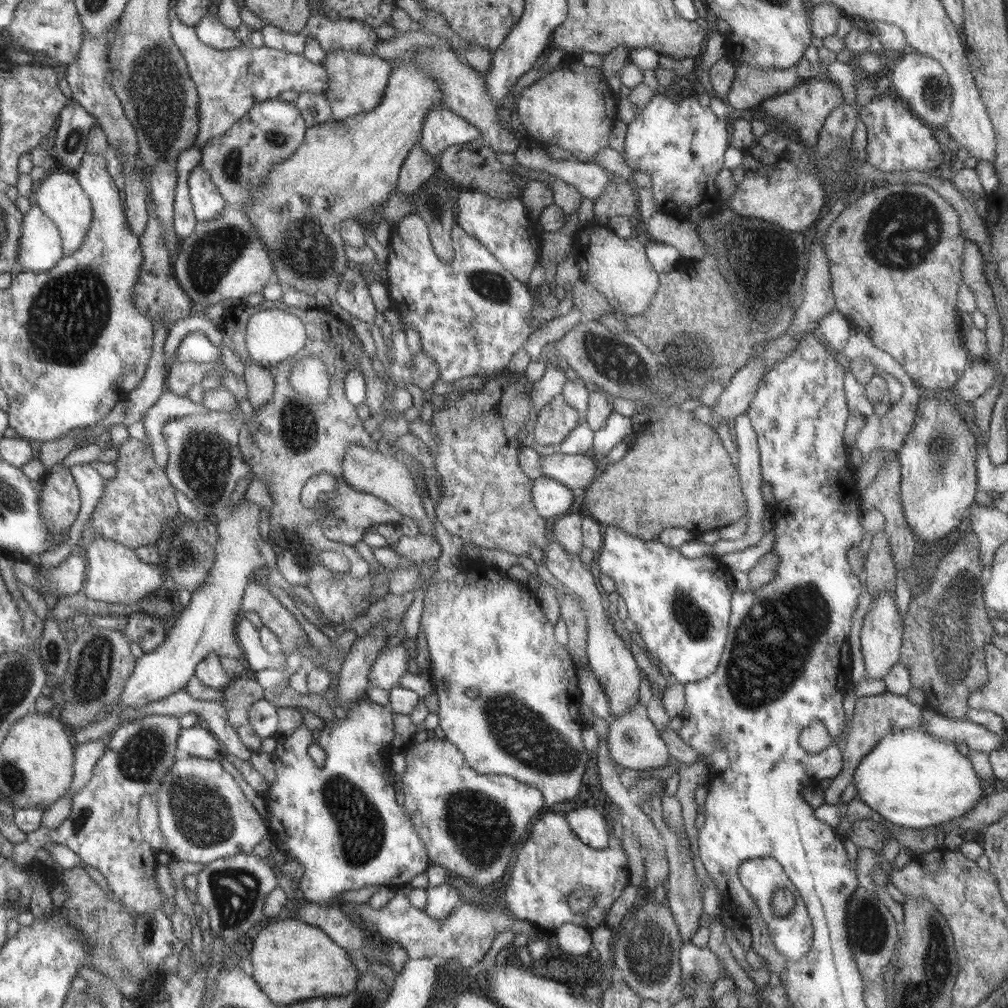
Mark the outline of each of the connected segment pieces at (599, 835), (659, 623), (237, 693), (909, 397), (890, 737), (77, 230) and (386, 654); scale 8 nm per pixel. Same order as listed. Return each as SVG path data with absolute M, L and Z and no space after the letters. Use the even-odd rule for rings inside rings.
M578 808L565 815L571 829L588 846L596 850L609 847L610 820L596 812L596 808Z
M616 526L605 527L605 531L603 532L603 545L599 552L598 566L601 569L600 573L609 576L614 581L616 592L618 592L619 596L624 600L624 604L626 604L628 611L627 618L633 620L635 626L638 627L638 630L635 631L638 636L637 638L642 638L644 644L646 644L646 648L662 662L665 668L668 668L668 674L672 679L682 684L688 684L691 682L703 681L705 678L708 678L720 664L729 631L730 614L732 614L732 611L730 611L730 601L732 592L734 592L736 588L733 574L728 571L728 567L722 564L719 558L715 558L714 556L703 556L702 558L696 558L694 560L685 558L679 549L676 549L675 547L669 547L659 540L651 541L650 539L638 538L636 535L631 535L619 530L619 527Z
M248 669L239 677L219 690L223 694L224 708L230 724L239 734L242 742L252 751L259 752L262 739L254 732L248 719L248 708L253 702L268 697L266 690L261 686L257 670Z
M866 335L866 340L864 340L864 356L868 356L875 367L885 369L886 372L896 377L904 386L903 396L891 405L890 410L882 416L870 416L866 418L868 424L863 426L859 432L855 446L866 458L868 458L871 452L876 449L900 451L900 448L904 445L904 441L906 441L906 437L908 437L908 434L912 431L914 419L916 418L917 406L921 401L923 391L922 388L908 376L908 373L902 368L899 362L896 362L890 355L886 356L884 352L880 352L880 349L868 340L868 335Z
M921 727L889 732L855 766L851 784L856 787L858 798L864 804L894 825L924 829L950 822L967 813L967 810L972 810L983 797L979 774L974 770L971 760L956 747L936 740Z
M68 172L47 173L41 181L36 183L33 203L37 204L54 222L56 227L60 226L60 235L64 234L63 250L68 254L75 253L86 240L88 228L94 220L94 207L91 200L88 200L88 193L80 188L81 184Z
M404 641L379 651L369 674L369 687L390 690L399 685L399 680L408 672L408 651Z

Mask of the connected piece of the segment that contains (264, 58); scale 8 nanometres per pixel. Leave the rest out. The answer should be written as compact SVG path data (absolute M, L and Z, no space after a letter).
M174 8L170 18L175 45L182 51L199 92L200 126L194 146L202 148L211 138L227 133L259 102L278 99L286 91L324 95L328 89L327 69L308 61L304 54L288 53L266 45L254 47L249 43L230 50L216 50L198 37L194 26L178 19Z

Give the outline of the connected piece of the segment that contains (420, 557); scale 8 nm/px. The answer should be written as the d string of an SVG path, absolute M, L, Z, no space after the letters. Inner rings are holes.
M418 534L416 536L404 535L397 542L389 545L389 547L393 548L397 554L410 559L416 566L437 560L442 551L438 539L427 534Z

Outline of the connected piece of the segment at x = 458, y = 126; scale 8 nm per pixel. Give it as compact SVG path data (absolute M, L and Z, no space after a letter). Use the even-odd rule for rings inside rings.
M442 104L427 114L422 139L418 144L421 144L428 154L436 157L450 146L463 145L482 138L479 127Z

